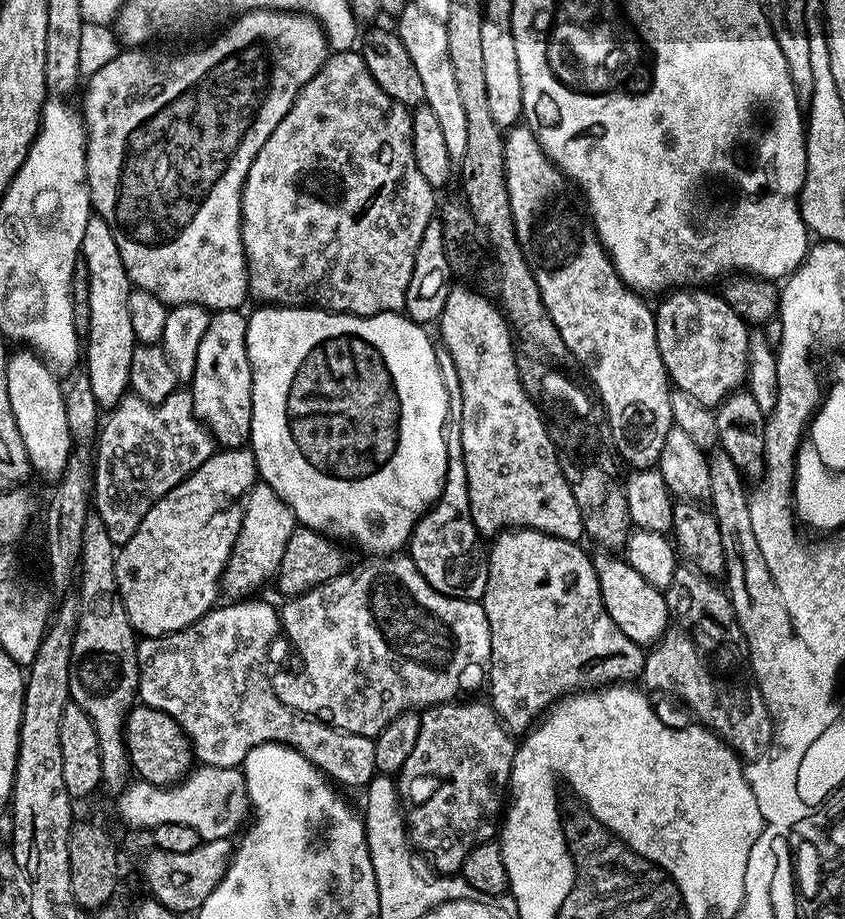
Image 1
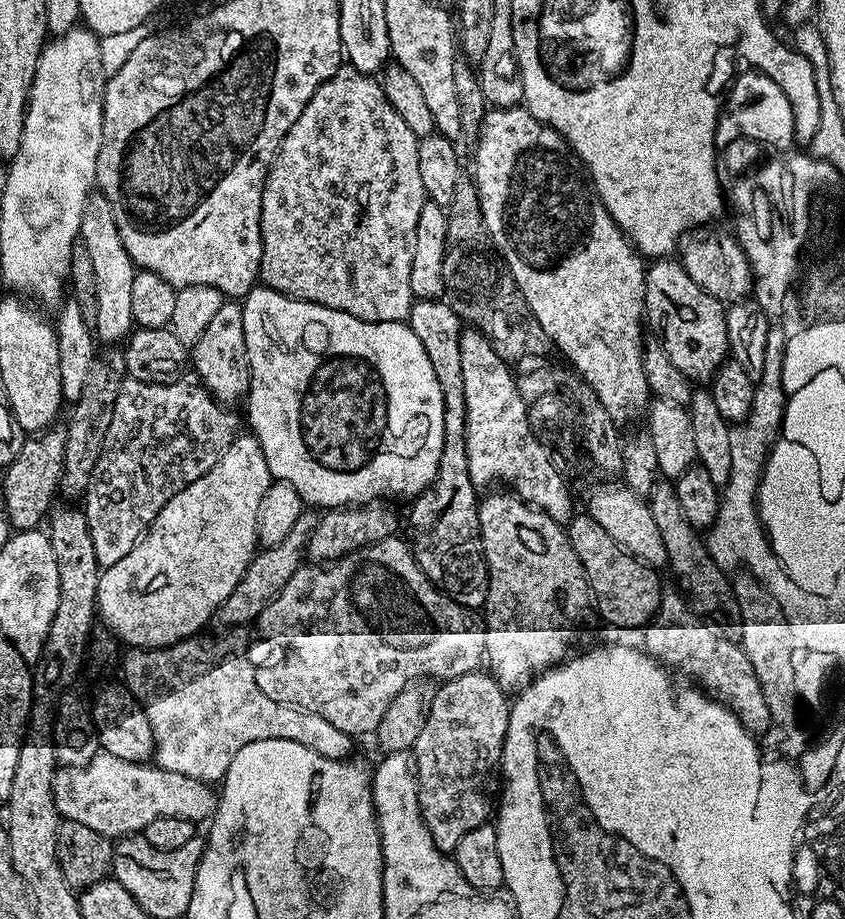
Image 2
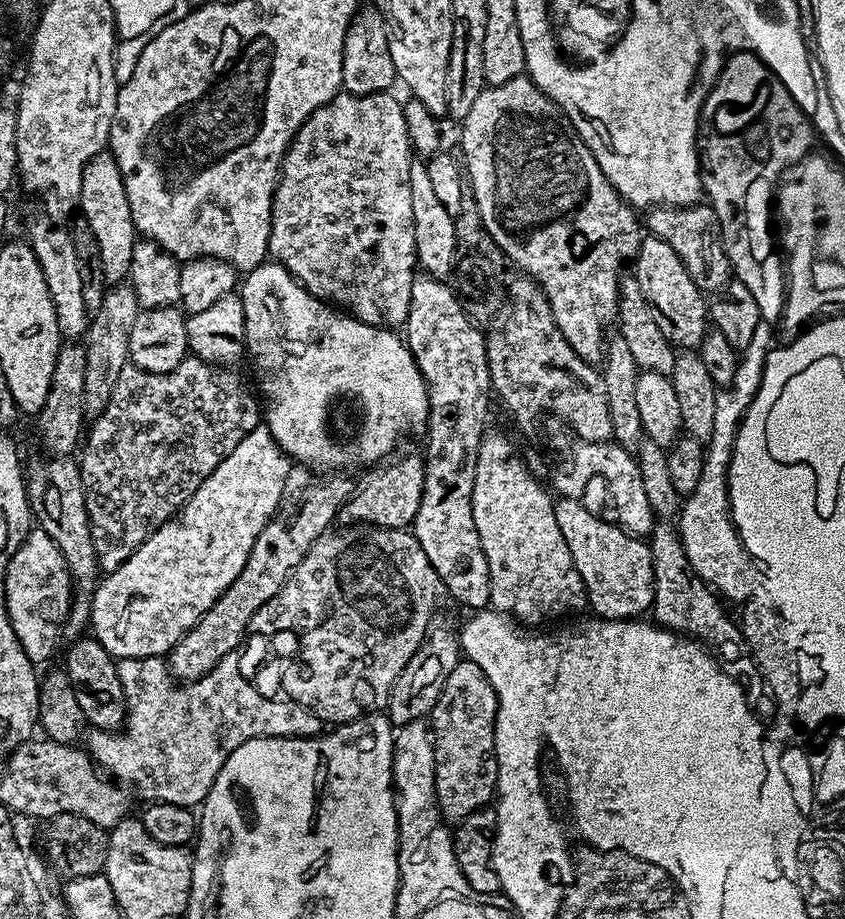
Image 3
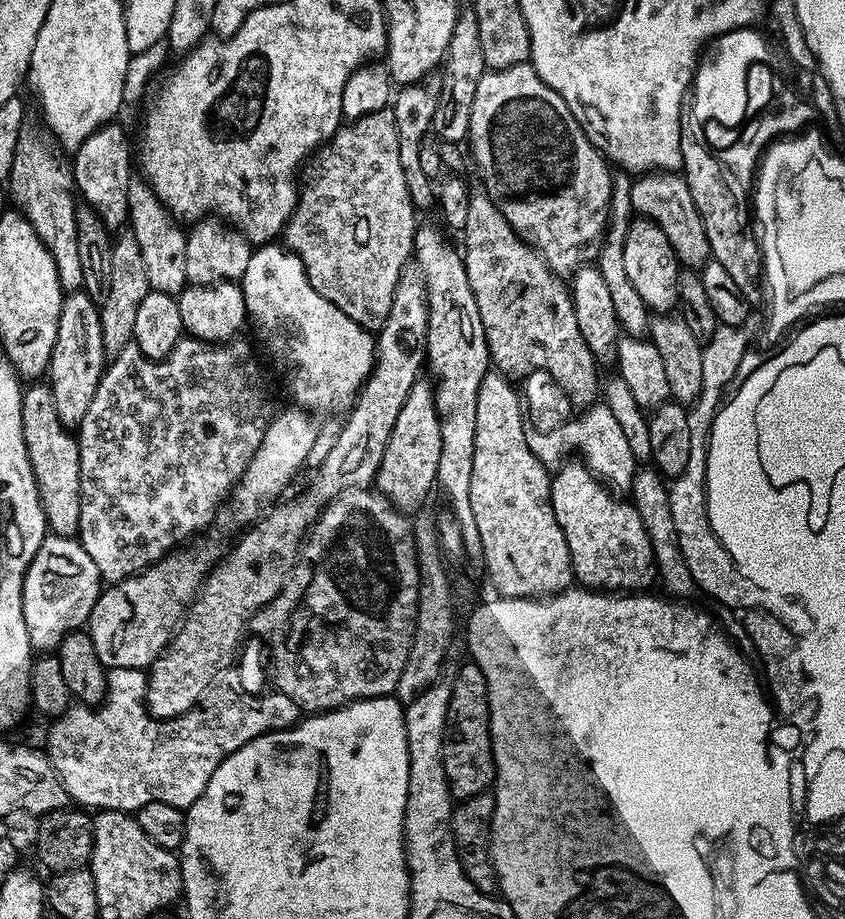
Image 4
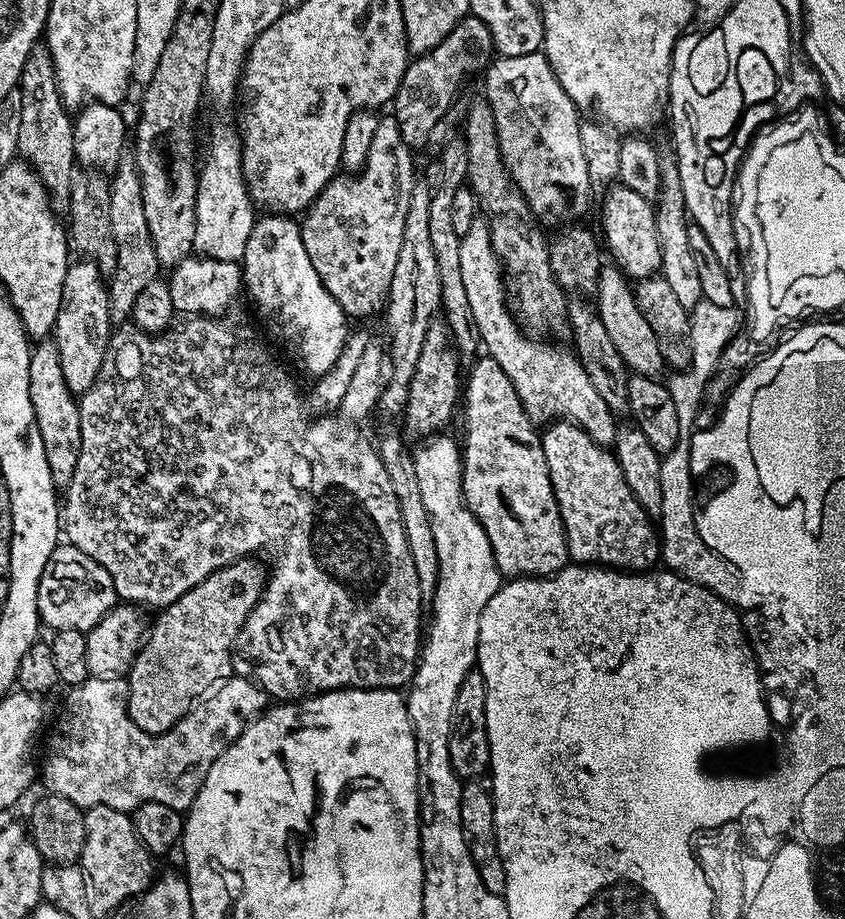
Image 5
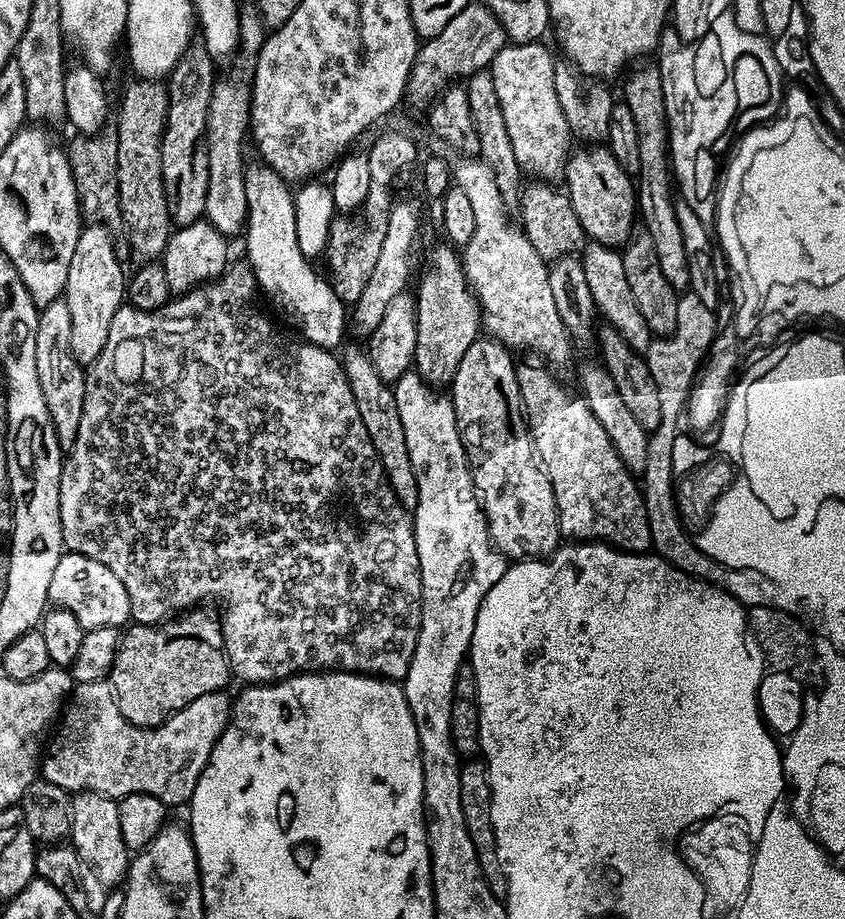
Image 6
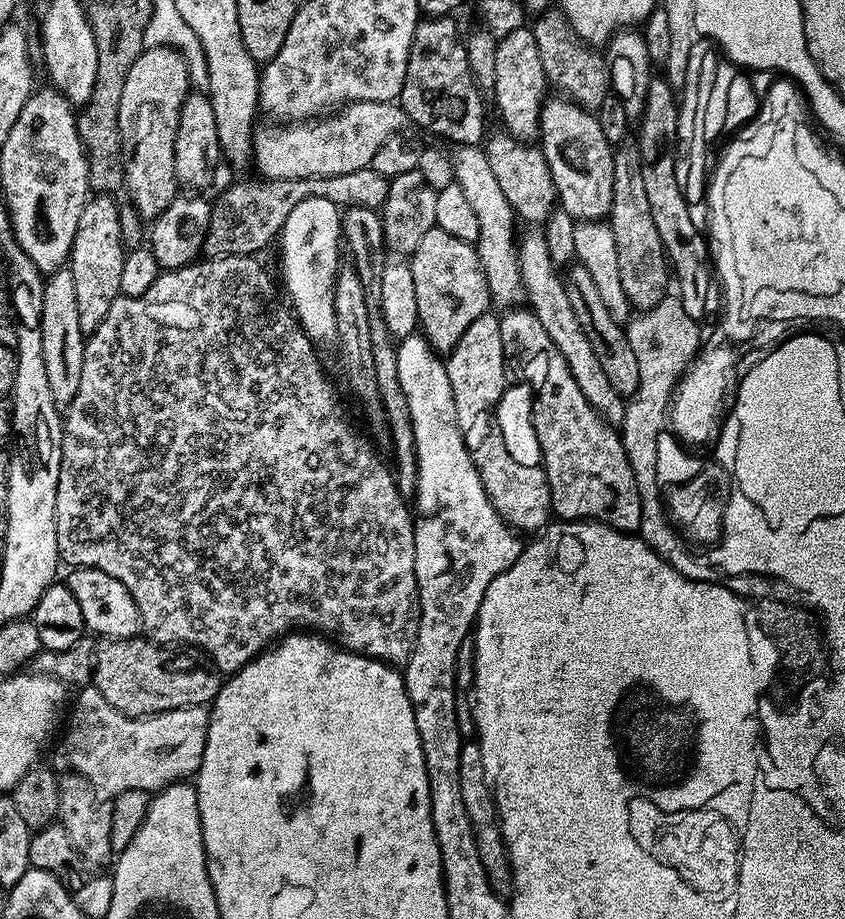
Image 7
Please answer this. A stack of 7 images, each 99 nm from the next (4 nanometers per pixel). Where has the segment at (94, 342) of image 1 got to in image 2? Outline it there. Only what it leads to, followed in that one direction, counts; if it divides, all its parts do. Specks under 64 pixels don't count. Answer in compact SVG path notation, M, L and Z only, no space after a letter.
M98 190L86 198L78 240L86 246L86 250L90 250L90 263L94 265L94 282L98 294L98 318L94 325L94 335L101 345L119 345L134 328L130 293L138 269L130 254L126 254L126 246L122 246L122 234L118 234L118 226L114 226L114 210L110 210L110 202L106 202Z

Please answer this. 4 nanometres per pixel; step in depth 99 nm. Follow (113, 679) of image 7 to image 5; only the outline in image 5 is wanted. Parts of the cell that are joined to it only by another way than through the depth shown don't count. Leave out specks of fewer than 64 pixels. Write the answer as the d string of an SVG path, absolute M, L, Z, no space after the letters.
M236 558L225 564L228 564L225 568L214 569L205 580L200 580L193 586L193 588L186 589L173 604L171 601L171 603L157 615L161 616L158 617L153 624L151 621L150 627L147 629L146 635L140 645L140 651L136 653L134 662L126 673L128 682L128 716L134 722L134 726L138 726L144 732L149 732L151 736L157 736L159 732L170 731L170 729L173 728L189 710L191 710L191 708L196 707L201 698L209 695L213 689L223 684L225 680L231 680L234 675L234 669L232 669L232 656L234 660L236 635L242 630L242 626L246 622L248 615L256 609L256 603L260 600L261 594L264 593L264 586L268 582L269 573L266 571L266 568L264 572L263 566L256 561L256 558Z

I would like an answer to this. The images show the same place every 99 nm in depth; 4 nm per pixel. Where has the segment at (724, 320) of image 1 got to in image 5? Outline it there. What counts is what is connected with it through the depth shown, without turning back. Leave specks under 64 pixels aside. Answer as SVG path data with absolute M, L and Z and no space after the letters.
M612 186L607 189L608 197L604 200L604 236L606 252L612 255L611 260L625 276L633 281L644 280L660 272L662 251L659 249L658 227L655 225L656 210L653 201L634 194L634 190L623 186Z

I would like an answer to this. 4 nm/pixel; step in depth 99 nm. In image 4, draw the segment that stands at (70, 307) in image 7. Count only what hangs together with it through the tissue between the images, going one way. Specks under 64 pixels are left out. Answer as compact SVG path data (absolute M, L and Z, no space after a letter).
M32 382L23 389L22 438L34 470L46 528L53 536L75 537L80 531L80 442L58 418L54 394L44 382Z

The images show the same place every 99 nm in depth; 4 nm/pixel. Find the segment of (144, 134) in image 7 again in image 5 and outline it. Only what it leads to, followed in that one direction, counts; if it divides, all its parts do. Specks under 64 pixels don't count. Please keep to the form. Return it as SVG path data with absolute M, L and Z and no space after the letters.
M132 158L121 159L110 178L110 226L114 246L118 246L118 262L110 273L108 285L108 305L113 321L124 322L138 302L138 294L150 282L154 282L162 272L158 254L154 254L154 238L150 238L150 225L146 222L146 206L142 204L142 182L140 170Z

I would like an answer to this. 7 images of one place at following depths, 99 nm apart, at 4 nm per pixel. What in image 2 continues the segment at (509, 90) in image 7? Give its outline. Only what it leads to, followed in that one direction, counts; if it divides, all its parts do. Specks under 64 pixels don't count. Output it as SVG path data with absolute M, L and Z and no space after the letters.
M523 106L514 108L492 108L485 111L484 120L480 124L480 130L475 137L476 143L476 172L474 179L478 198L482 202L482 218L486 222L486 230L490 238L496 244L496 249L504 257L510 274L514 278L516 288L522 294L528 309L538 318L538 326L546 330L548 339L552 341L555 351L561 352L588 389L606 406L606 414L615 420L617 425L624 426L627 420L632 420L636 415L643 413L650 404L650 391L647 386L646 373L643 370L644 341L646 339L646 317L644 314L644 274L645 261L636 251L631 240L624 235L624 231L616 225L614 218L606 210L606 206L600 200L600 196L592 187L592 181L581 164L572 147L569 146L548 124L544 124L534 114L530 114Z

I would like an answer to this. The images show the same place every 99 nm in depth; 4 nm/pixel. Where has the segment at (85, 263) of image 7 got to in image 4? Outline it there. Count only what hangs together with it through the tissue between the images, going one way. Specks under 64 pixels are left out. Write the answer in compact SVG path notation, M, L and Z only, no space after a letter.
M83 290L67 293L60 311L58 338L54 338L54 350L48 363L46 380L54 394L58 418L70 430L79 429L82 418L86 418L86 410L90 410L90 402L94 402L94 394L104 377L105 367L98 305Z

